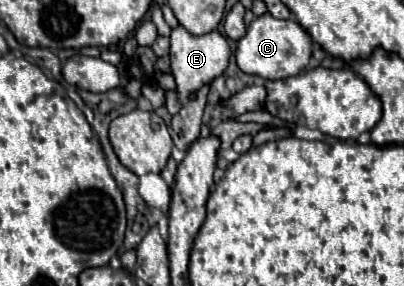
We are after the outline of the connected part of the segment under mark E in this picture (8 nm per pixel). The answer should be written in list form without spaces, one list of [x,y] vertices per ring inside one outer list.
[[[178,24],[170,34],[170,64],[172,64],[172,74],[176,78],[176,84],[178,84],[178,98],[188,100],[190,92],[202,88],[204,84],[212,82],[216,76],[220,76],[228,66],[230,54],[232,50],[226,38],[218,30],[212,30],[202,36],[194,36],[184,26]]]

